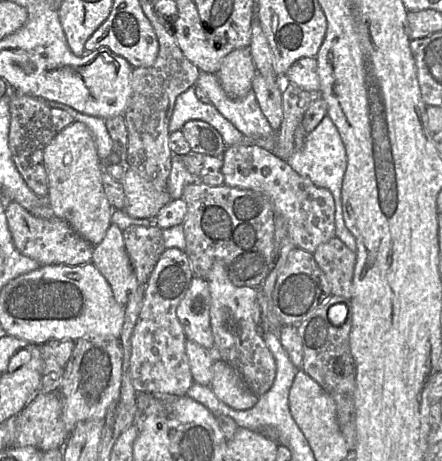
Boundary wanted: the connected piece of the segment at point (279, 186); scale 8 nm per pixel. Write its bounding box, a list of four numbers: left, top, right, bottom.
[222,145,335,254]

